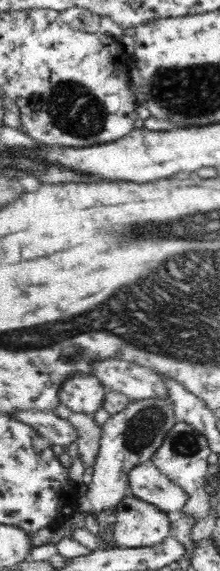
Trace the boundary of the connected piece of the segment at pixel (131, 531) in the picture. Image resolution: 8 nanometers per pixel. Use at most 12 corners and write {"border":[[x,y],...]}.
{"border":[[135,496],[116,506],[110,540],[155,546],[171,536],[168,514]]}

